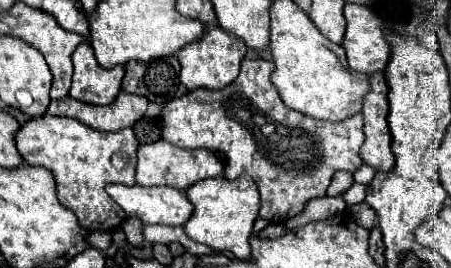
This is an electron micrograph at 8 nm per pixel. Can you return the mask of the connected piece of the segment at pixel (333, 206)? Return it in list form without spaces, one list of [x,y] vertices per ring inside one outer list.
[[[325,195],[323,199],[313,199],[299,215],[295,215],[295,219],[289,219],[285,227],[287,229],[301,227],[301,225],[307,225],[309,221],[319,221],[319,219],[343,213],[345,209],[347,209],[347,203],[343,199],[331,199]]]

